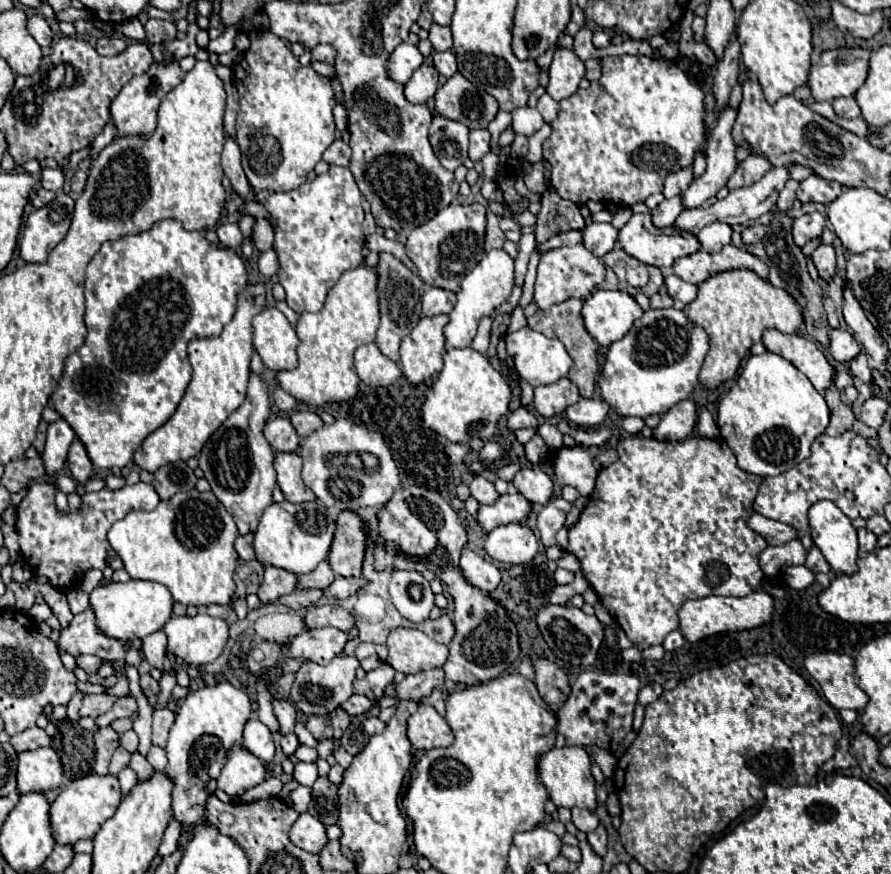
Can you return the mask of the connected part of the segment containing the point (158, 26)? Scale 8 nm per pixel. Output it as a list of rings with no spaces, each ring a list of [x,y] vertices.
[[[148,19],[146,25],[144,25],[144,29],[146,29],[146,41],[152,43],[152,45],[176,39],[176,25],[172,21]]]

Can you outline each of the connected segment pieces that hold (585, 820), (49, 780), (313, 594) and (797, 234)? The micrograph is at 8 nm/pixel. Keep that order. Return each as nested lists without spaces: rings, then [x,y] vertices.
[[[572,807],[572,823],[576,825],[578,831],[590,833],[590,831],[594,831],[598,827],[598,817],[592,811]]]
[[[52,747],[18,753],[18,791],[46,793],[62,785],[62,763]]]
[[[302,589],[302,591],[292,591],[284,597],[280,597],[280,603],[294,611],[300,611],[310,605],[316,605],[322,597],[324,597],[324,593],[320,589]]]
[[[806,213],[798,219],[794,219],[794,225],[792,225],[792,237],[794,237],[794,243],[798,247],[804,247],[806,241],[822,235],[822,229],[826,225],[826,219],[822,213]]]

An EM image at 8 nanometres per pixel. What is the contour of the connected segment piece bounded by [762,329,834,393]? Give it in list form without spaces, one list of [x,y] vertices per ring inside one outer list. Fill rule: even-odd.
[[[768,329],[762,341],[768,351],[788,359],[798,371],[802,371],[820,393],[832,385],[834,367],[814,341],[802,335],[786,335],[776,329]]]

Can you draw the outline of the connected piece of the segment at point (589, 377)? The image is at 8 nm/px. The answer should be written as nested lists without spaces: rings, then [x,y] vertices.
[[[568,299],[564,303],[558,303],[558,305],[552,305],[550,309],[544,309],[544,311],[536,311],[532,317],[528,317],[528,327],[546,335],[546,337],[556,337],[564,343],[568,355],[572,357],[574,365],[570,367],[568,371],[568,379],[578,387],[580,391],[580,397],[592,397],[594,393],[594,377],[596,377],[596,371],[598,371],[598,357],[596,357],[596,351],[598,351],[598,345],[596,341],[588,335],[586,327],[584,327],[584,321],[582,321],[582,299]]]

